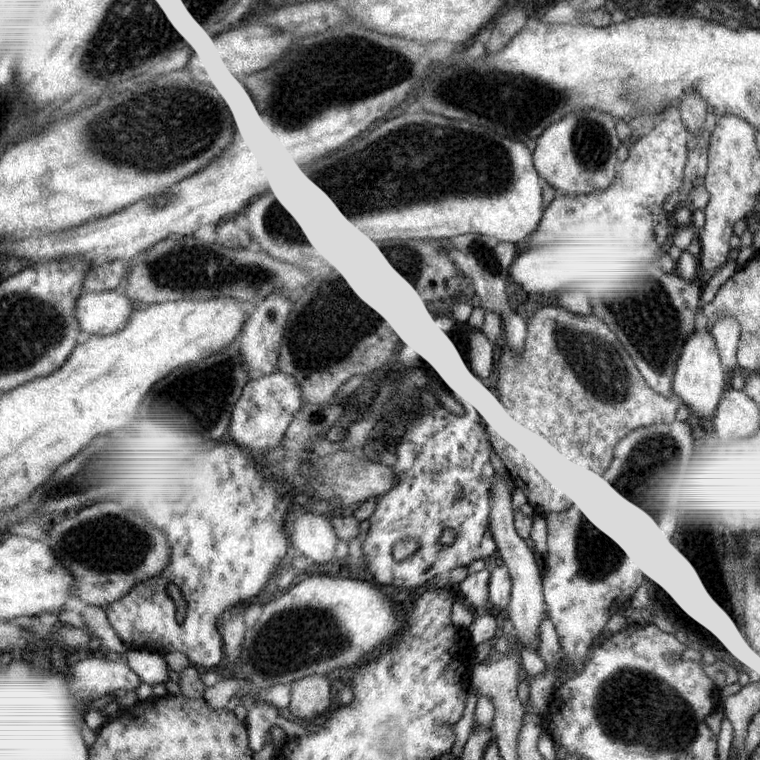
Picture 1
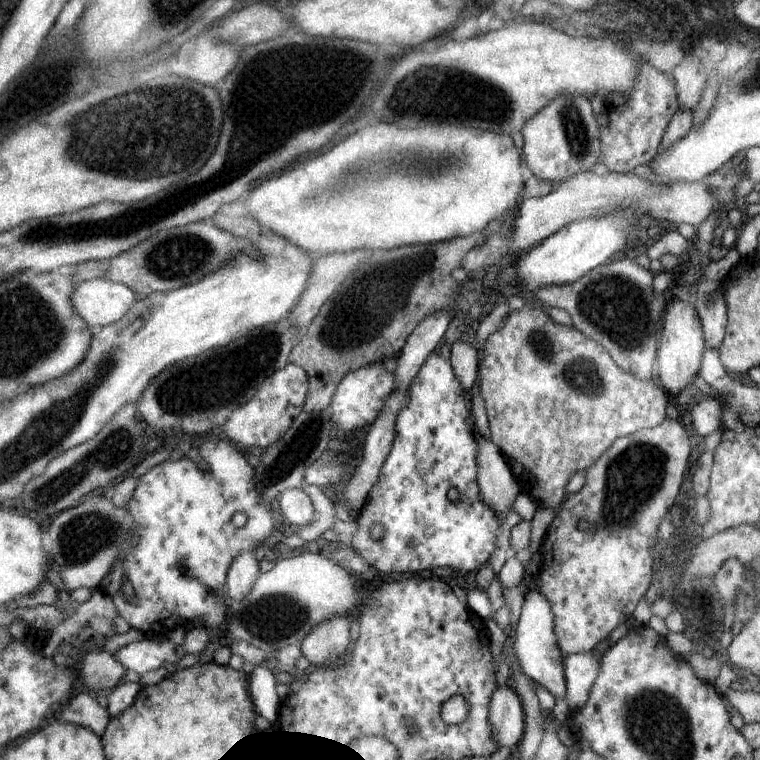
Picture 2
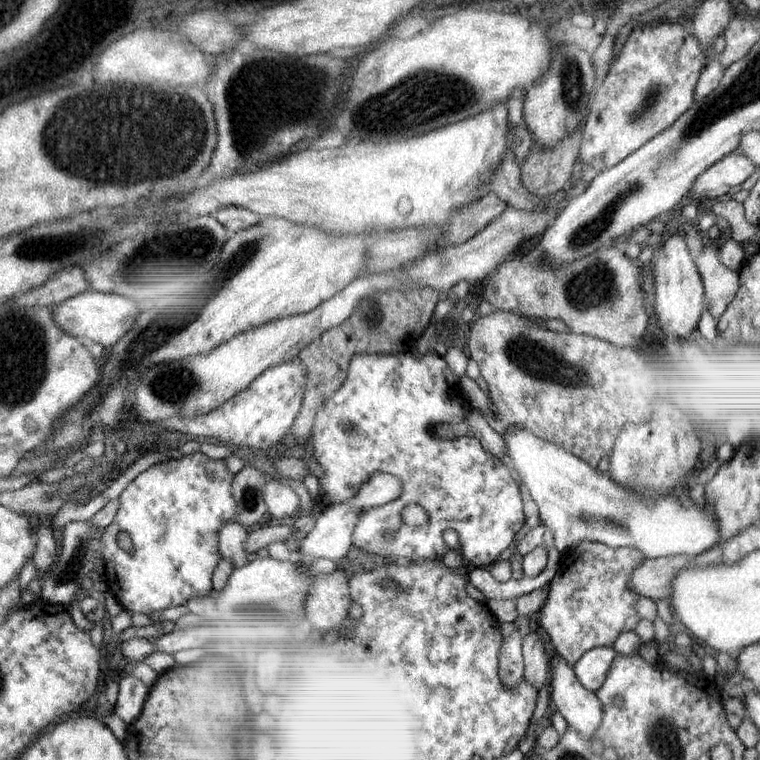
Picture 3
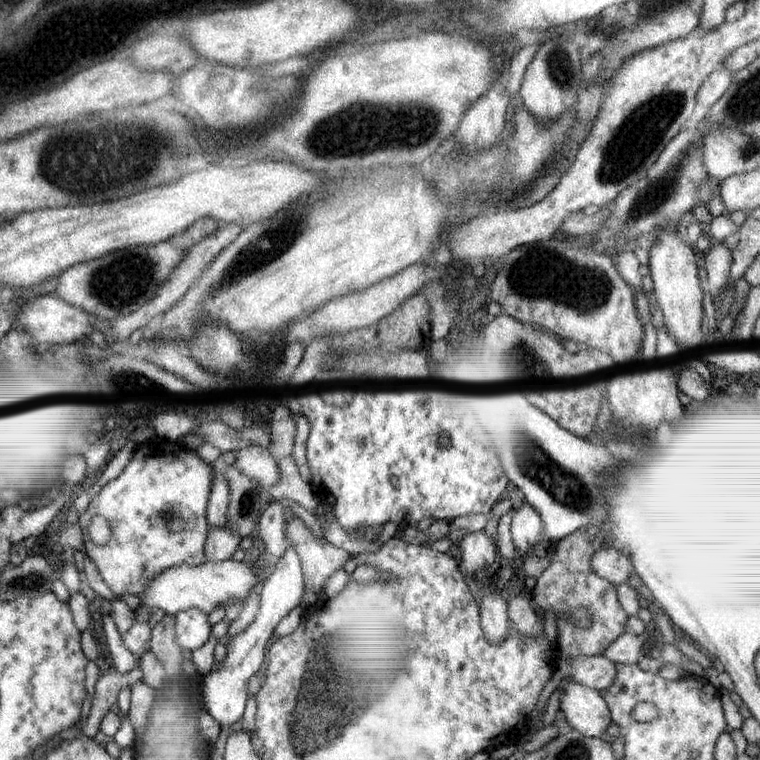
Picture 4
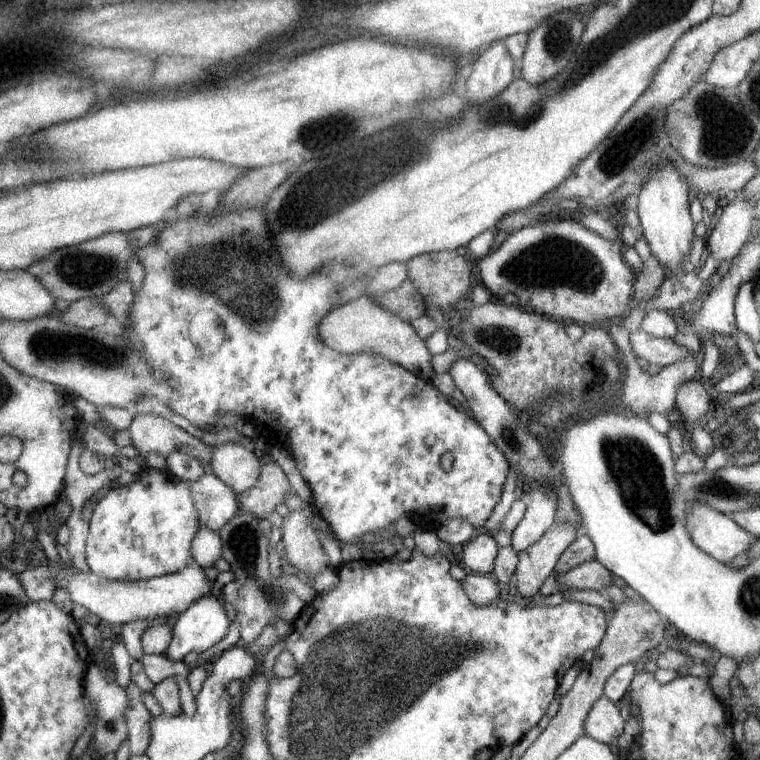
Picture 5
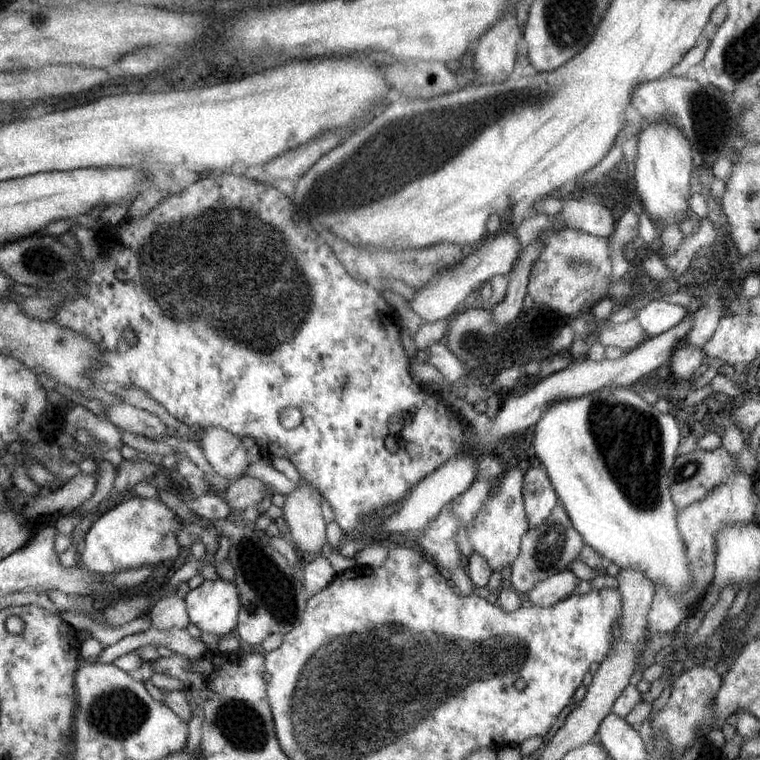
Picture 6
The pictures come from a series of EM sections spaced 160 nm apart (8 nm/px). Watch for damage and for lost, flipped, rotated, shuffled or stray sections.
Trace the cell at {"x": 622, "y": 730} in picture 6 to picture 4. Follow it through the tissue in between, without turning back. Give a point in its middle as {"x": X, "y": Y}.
{"x": 584, "y": 708}

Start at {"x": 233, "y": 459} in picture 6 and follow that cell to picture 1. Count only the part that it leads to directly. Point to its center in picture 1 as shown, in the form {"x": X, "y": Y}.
{"x": 313, "y": 534}

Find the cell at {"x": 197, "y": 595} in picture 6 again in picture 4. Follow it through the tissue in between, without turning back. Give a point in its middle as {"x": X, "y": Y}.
{"x": 193, "y": 629}

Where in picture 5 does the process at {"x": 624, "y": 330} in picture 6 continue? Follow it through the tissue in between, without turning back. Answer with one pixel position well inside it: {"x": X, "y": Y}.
{"x": 649, "y": 349}

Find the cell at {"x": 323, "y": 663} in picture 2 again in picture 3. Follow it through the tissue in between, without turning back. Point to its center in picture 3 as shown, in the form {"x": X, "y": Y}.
{"x": 327, "y": 610}

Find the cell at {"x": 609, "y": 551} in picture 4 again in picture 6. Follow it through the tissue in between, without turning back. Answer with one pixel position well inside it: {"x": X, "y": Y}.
{"x": 550, "y": 592}

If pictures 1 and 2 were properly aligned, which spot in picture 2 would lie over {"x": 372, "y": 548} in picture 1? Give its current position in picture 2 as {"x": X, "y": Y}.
{"x": 372, "y": 537}

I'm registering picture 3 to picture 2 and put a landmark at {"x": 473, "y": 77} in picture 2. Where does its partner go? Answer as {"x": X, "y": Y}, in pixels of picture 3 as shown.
{"x": 477, "y": 67}

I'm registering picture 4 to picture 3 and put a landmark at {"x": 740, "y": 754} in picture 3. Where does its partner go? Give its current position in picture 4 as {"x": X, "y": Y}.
{"x": 743, "y": 750}

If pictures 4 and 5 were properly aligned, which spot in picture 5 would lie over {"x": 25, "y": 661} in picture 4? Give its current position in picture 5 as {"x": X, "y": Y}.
{"x": 27, "y": 674}

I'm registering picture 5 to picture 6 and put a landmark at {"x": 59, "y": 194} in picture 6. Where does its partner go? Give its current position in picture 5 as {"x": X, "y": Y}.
{"x": 67, "y": 199}

